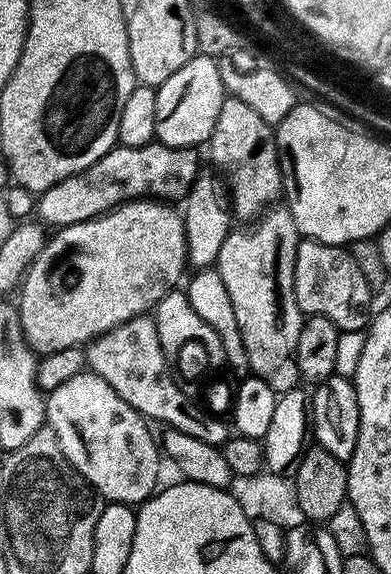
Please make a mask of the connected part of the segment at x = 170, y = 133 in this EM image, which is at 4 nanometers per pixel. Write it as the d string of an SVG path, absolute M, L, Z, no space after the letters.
M195 54L172 78L156 90L156 130L154 140L169 148L193 148L205 145L220 118L220 108L227 98L215 57Z

